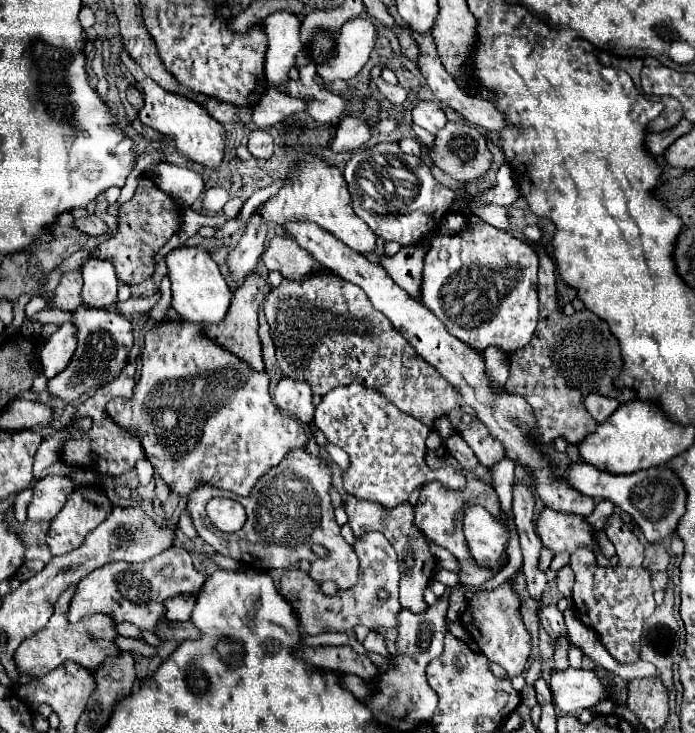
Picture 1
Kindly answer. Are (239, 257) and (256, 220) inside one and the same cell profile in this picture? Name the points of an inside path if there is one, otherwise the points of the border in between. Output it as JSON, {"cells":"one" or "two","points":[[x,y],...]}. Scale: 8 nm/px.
{"cells":"one","points":[[238,262],[248,257],[250,238]]}

